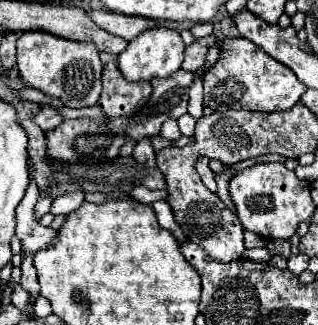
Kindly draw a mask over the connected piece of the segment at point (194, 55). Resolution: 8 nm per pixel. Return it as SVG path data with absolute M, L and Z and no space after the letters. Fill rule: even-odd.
M208 36L208 38L202 38L202 40L194 40L186 52L184 52L184 62L182 62L182 70L186 72L196 72L202 64L204 64L204 56L208 52L208 48L212 44L216 44L216 36Z

